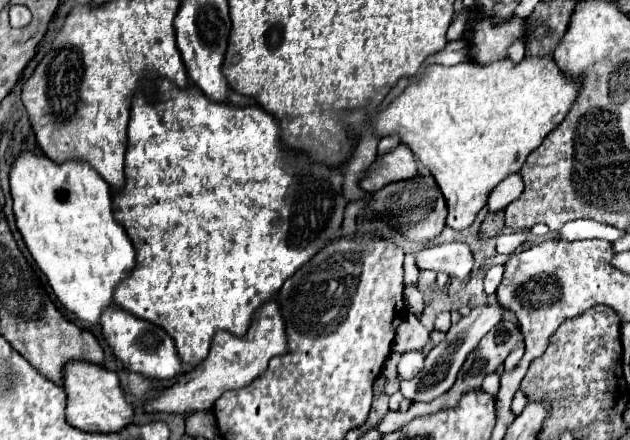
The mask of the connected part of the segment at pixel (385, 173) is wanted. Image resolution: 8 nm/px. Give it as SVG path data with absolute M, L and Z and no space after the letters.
M400 144L398 148L394 148L392 152L376 160L376 164L360 180L360 186L366 192L376 192L384 188L386 184L392 184L398 180L410 180L410 178L416 178L418 174L420 172L418 172L412 150Z

